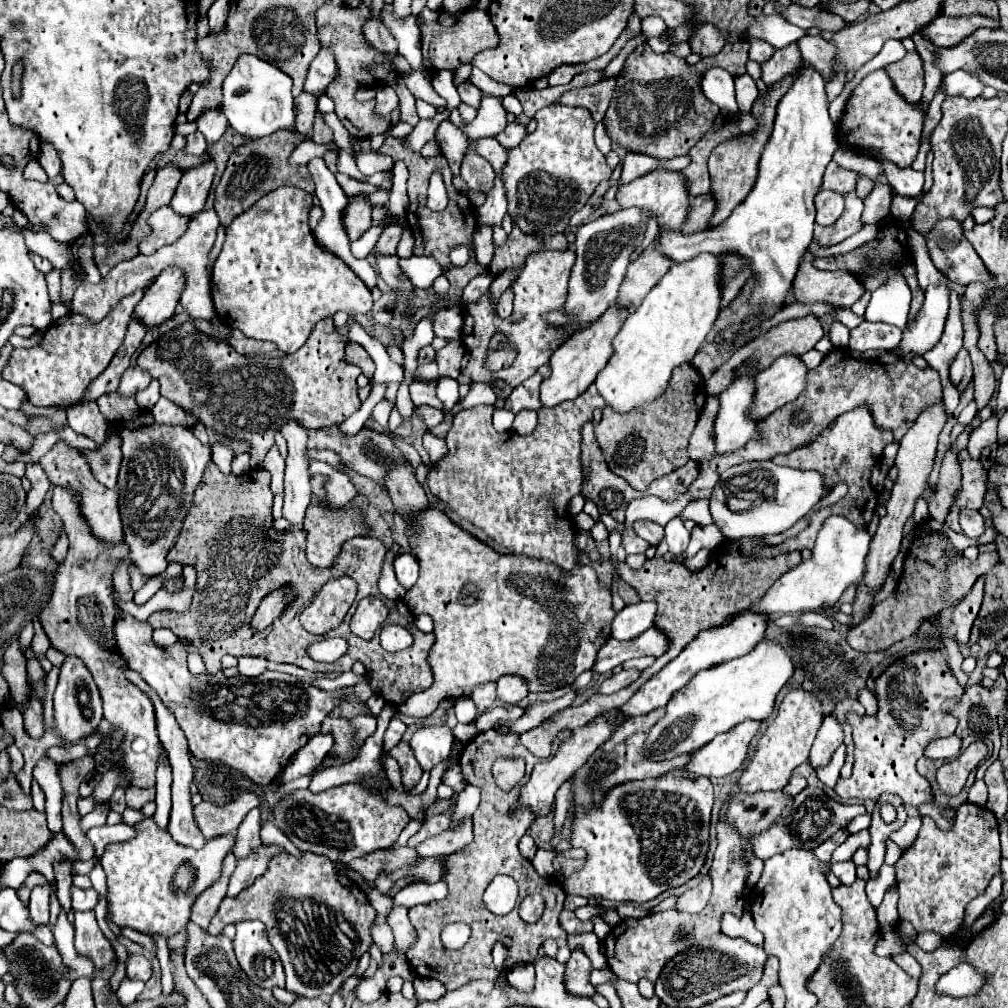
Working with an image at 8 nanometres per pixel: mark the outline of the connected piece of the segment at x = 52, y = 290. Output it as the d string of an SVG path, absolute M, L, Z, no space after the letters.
M53 268L49 274L45 274L45 280L47 280L47 286L49 286L49 296L51 296L51 302L59 302L59 288L61 288L61 272L63 270L57 270Z

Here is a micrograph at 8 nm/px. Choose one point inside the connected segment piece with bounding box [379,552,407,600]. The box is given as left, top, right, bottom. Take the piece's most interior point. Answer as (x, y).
(388, 584)

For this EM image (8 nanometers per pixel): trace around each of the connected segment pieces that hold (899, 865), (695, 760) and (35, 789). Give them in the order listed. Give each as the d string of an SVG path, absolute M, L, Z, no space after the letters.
M967 802L957 810L955 818L955 826L949 832L941 832L931 818L923 818L919 836L895 862L899 918L909 920L915 932L935 932L945 942L957 942L969 900L985 892L993 874L999 872L1001 860L993 812Z
M745 720L737 728L715 736L713 742L699 748L685 766L691 776L723 778L743 768L751 740L757 736L761 720Z
M33 780L33 786L31 786L31 798L33 798L33 808L39 810L39 812L45 812L45 794L35 780Z

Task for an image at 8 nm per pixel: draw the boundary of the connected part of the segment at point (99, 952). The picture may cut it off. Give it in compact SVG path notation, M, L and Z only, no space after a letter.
M75 912L75 950L77 954L89 952L89 960L95 962L95 966L107 966L107 964L117 964L117 954L113 954L113 946L101 932L95 912Z

